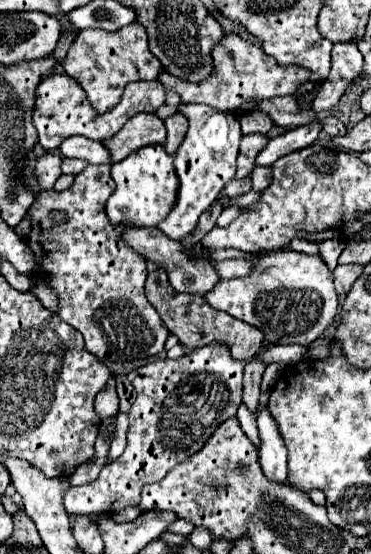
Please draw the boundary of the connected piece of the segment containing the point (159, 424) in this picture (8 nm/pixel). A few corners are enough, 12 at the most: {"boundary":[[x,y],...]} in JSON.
{"boundary":[[214,343],[128,373],[124,453],[70,487],[72,515],[140,505],[242,401]]}

